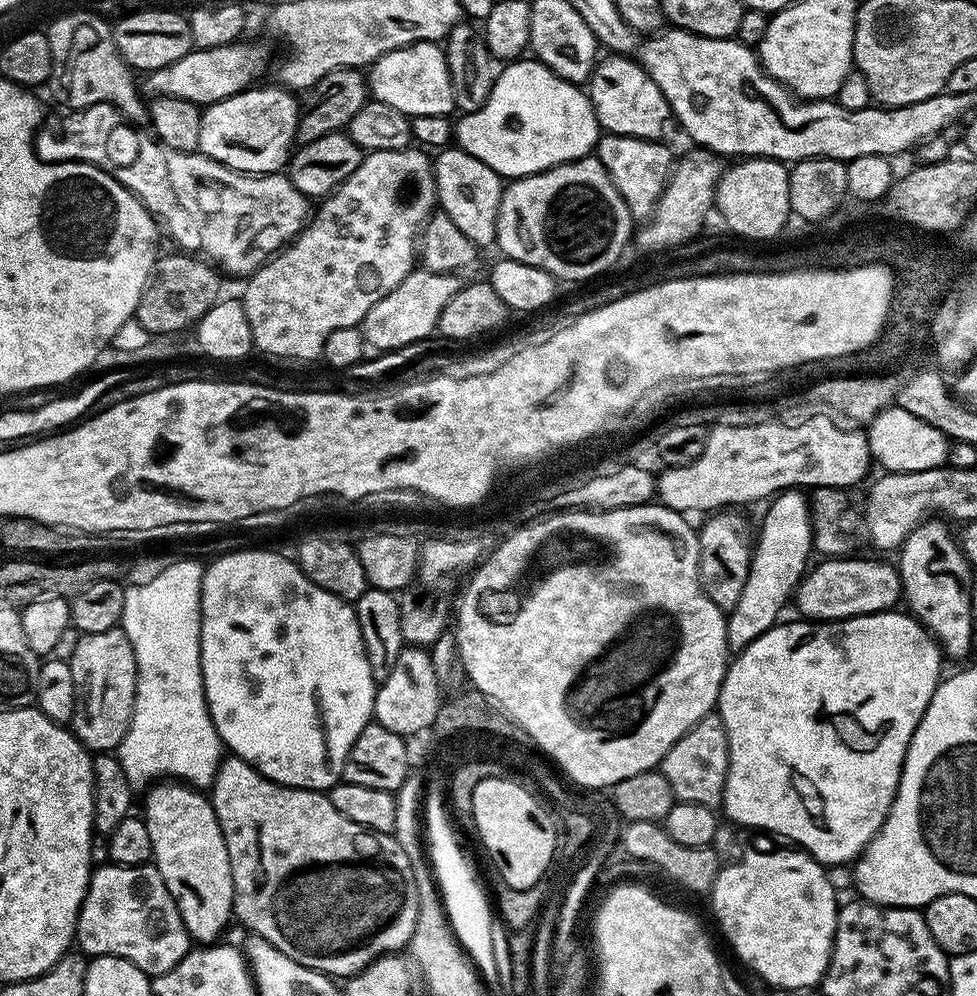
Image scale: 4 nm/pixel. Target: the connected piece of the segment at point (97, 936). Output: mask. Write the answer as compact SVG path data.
M109 862L93 867L76 919L74 940L85 957L126 958L126 962L134 962L150 978L174 970L190 951L190 937L178 914L178 906L152 862L138 866Z

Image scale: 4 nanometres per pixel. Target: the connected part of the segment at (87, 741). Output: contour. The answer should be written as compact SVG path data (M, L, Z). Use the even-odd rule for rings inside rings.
M120 626L102 630L102 634L83 634L70 663L76 691L71 731L93 754L108 754L119 749L128 733L136 701L136 659L130 638L126 638Z

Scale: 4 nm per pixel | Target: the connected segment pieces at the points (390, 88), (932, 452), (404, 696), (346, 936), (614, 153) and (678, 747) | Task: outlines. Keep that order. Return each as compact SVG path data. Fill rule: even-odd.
M418 42L390 50L390 54L382 54L382 58L378 58L367 69L366 79L371 99L394 106L394 110L402 110L402 114L409 118L422 114L451 117L456 108L444 49L436 42Z
M897 406L880 409L867 425L866 435L873 461L877 465L880 463L884 472L917 472L948 464L949 438L944 436L942 430L910 414L909 410Z
M405 646L398 654L398 662L394 662L394 670L390 670L388 677L377 687L373 719L386 730L405 738L427 731L442 703L440 685L442 679L435 672L431 655L423 647Z
M229 755L221 759L220 769L216 772L216 781L210 789L212 809L218 818L218 826L224 835L226 850L230 854L230 874L234 886L232 910L235 919L241 920L249 933L260 936L270 946L282 950L286 958L316 972L324 972L333 978L355 976L364 968L370 967L380 956L399 953L412 943L414 926L418 922L418 890L414 882L414 870L406 850L397 842L395 835L386 832L375 832L358 822L350 822L346 814L338 814L323 791L311 788L287 788L284 784L275 784L267 780L254 766L250 766L240 757Z
M609 132L597 140L594 154L602 166L606 166L606 174L610 174L610 182L614 182L618 194L622 194L633 221L647 221L655 212L668 177L672 175L674 159L671 150L660 140L643 140Z
M709 714L693 725L684 736L678 738L658 770L670 782L670 790L677 801L698 802L713 810L724 803L724 787L728 777L728 735L724 732L724 723L718 714Z

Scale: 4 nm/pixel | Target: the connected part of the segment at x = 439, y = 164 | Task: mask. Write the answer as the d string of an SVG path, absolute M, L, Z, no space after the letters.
M458 146L439 149L432 160L432 169L439 211L445 212L450 222L454 222L454 226L458 226L458 230L462 230L462 234L466 234L466 238L470 238L477 249L491 249L496 242L498 206L504 193L502 177L486 166L486 162L474 158L474 154Z

